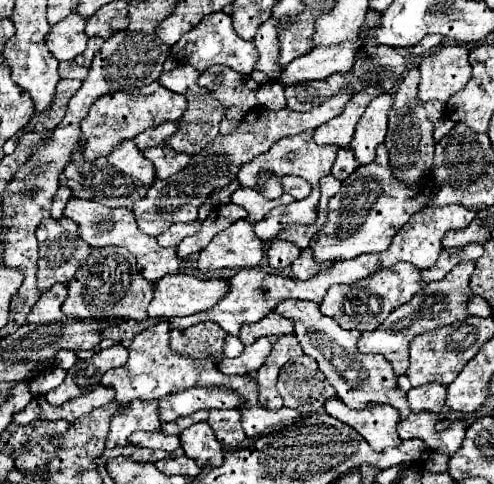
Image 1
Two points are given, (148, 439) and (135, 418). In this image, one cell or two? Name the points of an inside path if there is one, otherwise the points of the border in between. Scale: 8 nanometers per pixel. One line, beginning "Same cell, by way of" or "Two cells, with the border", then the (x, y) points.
Two cells, with the border (131, 445), (131, 443), (128, 442), (128, 438), (132, 434), (141, 431), (157, 432), (159, 429), (161, 429)

